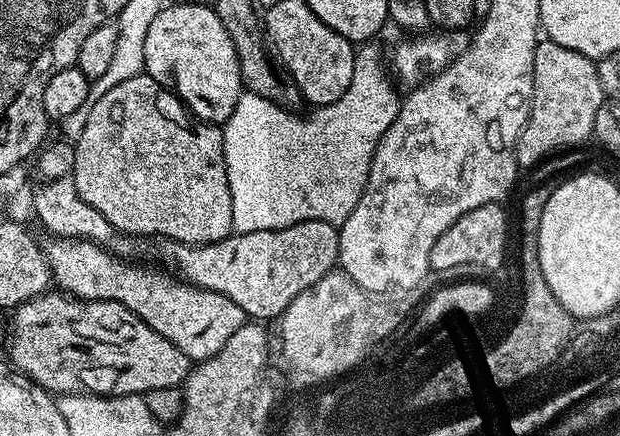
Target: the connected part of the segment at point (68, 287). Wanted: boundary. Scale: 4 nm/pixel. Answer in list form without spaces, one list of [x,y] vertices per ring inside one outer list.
[[[50,237],[44,243],[45,259],[49,265],[49,272],[52,281],[55,283],[58,291],[72,294],[74,298],[83,300],[107,300],[108,302],[118,302],[123,304],[139,320],[143,320],[159,336],[167,336],[179,352],[183,352],[194,363],[203,361],[204,358],[210,358],[231,338],[235,332],[247,321],[247,315],[235,300],[227,300],[219,292],[211,292],[207,288],[191,286],[184,280],[178,280],[176,277],[168,278],[165,274],[156,274],[153,270],[148,270],[145,266],[132,266],[132,261],[110,252],[106,247],[98,246],[95,242],[87,242],[84,238],[58,238]]]

